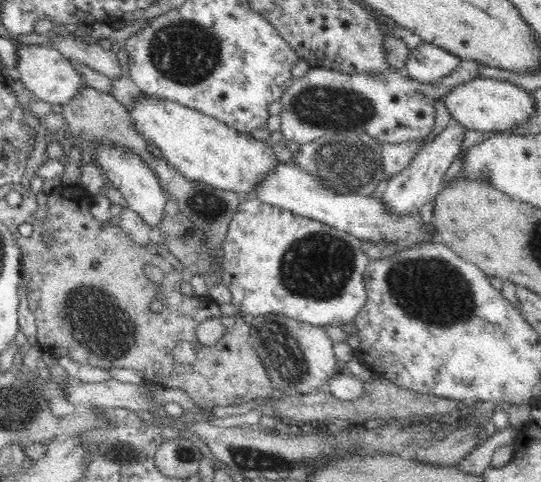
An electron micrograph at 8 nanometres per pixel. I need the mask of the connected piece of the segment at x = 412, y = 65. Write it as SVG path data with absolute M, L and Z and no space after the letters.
M424 41L415 49L410 49L402 72L419 83L434 83L456 71L461 61L453 53Z

